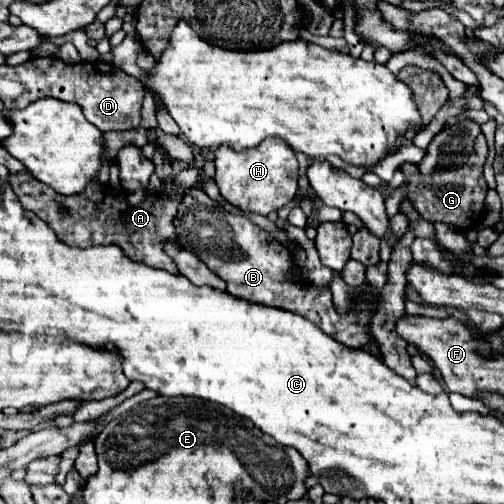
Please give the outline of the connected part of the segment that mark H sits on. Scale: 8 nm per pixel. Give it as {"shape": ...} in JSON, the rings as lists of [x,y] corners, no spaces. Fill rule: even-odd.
{"shape":[[[265,139],[265,143],[243,151],[233,151],[231,147],[217,147],[215,167],[215,183],[223,199],[243,211],[267,215],[287,205],[297,193],[299,163],[295,151],[289,151],[289,147],[281,143],[281,139]]]}

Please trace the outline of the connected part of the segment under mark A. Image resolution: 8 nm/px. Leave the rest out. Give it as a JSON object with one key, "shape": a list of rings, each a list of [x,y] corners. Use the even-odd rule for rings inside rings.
{"shape":[[[9,173],[9,183],[21,205],[49,223],[61,243],[71,247],[117,245],[129,259],[137,263],[165,269],[175,275],[179,273],[175,261],[163,249],[165,243],[175,243],[177,247],[181,247],[173,219],[187,189],[179,189],[175,185],[175,175],[165,177],[159,191],[125,191],[123,187],[111,189],[107,185],[101,185],[99,179],[93,179],[93,183],[85,187],[85,191],[71,197],[57,195],[51,187],[37,183],[37,179],[33,179],[29,173]],[[61,207],[65,207],[67,213],[61,213]]]}

